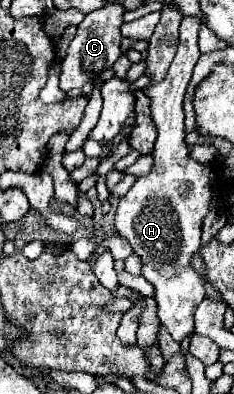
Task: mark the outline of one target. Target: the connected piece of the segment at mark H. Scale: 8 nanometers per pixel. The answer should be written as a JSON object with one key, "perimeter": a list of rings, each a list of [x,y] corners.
{"perimeter":[[[185,17],[181,21],[181,35],[175,59],[163,79],[147,91],[151,99],[151,113],[159,131],[153,149],[153,169],[135,181],[131,191],[119,201],[115,213],[115,231],[121,239],[129,241],[133,253],[143,261],[141,275],[153,285],[157,301],[157,317],[171,337],[181,343],[193,337],[193,313],[205,297],[205,281],[193,269],[191,257],[201,245],[201,223],[205,215],[215,207],[217,179],[211,167],[197,163],[189,157],[183,131],[183,97],[193,75],[193,67],[199,59],[197,29],[199,19]]]}

